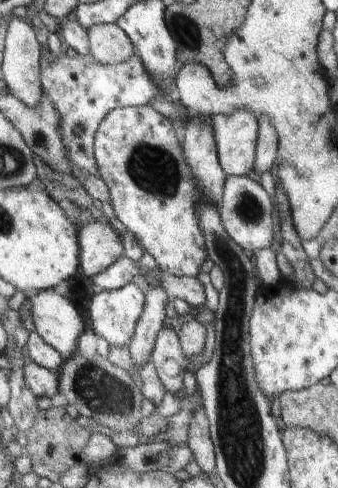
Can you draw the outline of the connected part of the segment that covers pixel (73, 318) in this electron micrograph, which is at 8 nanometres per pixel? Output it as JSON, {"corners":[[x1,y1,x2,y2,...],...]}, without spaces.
{"corners":[[55,289,32,293,29,302,34,306,38,333,66,360,75,356,78,342,86,332,85,318,77,306]]}

